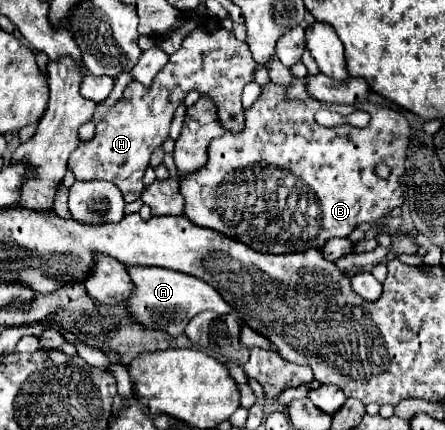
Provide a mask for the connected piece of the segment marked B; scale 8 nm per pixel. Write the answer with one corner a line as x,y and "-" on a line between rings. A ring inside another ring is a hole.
296,79
290,87
280,87
280,85
274,85
274,83
266,85
264,91
262,91
262,95
260,95
260,99
258,99
252,107
245,109
244,111
244,131
242,131
242,133
236,133
236,135
234,135
234,133
224,133
222,137
212,139
212,145
208,147
208,163
206,163
202,169
198,169
196,173
192,173
190,177
184,177
184,179
182,179
182,183
180,183
180,193
182,193
184,199
186,199
186,217
188,217
192,223
200,225
200,227
208,227
208,229
214,229
214,231
218,231
218,233
222,233
222,235
226,235
226,237
232,237
232,239
236,239
236,241
242,241
242,243
246,243
248,247
252,247
254,251
284,255
284,253
300,253
300,251
308,251
308,249
312,249
312,247
322,247
322,245
324,245
328,239
332,239
332,237
348,237
348,235
350,235
358,225
362,225
362,223
370,223
370,221
376,221
376,219
380,219
382,215
390,213
392,209
400,207
402,201
404,201
404,193
402,193
402,187
400,187
398,179
400,179
400,175
404,173
404,161
406,161
406,151
408,151
408,143
410,143
410,125
408,125
406,117
404,117
400,111
396,111
396,109
388,109
388,107
372,105
372,103
368,103
368,101
362,101
362,103
358,103
358,105
326,105
330,111
336,111
336,113
342,113
342,115
348,115
348,113
352,113
352,111
356,111
356,109
362,109
362,111
368,111
372,119
370,119
370,123
368,123
366,127
362,127
362,129
352,127
352,125
346,125
346,123
340,125
340,127
320,127
320,125
316,123
316,119
314,119
314,111
318,111
320,107
324,107
324,103
316,101
314,97
310,97
310,95
306,93
306,81
302,81
302,79
-
262,163
266,163
266,167
286,169
286,171
294,173
296,177
300,177
302,181
306,181
306,185
310,187
312,195
318,199
318,205
296,205
296,207
282,209
284,213
278,215
278,209
270,209
270,199
268,199
268,201
262,201
262,203
260,203
260,201
224,201
224,193
222,193
222,189
224,189
226,173
236,171
236,169
246,169
246,167
252,167
252,165
262,165
-
376,163
386,163
386,165
390,165
390,167
392,167
392,175
390,175
388,179
380,179
380,177
374,173

